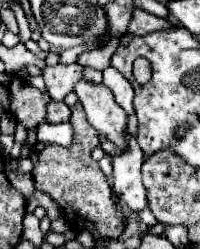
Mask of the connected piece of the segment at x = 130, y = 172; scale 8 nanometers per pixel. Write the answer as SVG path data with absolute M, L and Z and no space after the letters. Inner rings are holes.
M130 136L130 152L126 154L110 154L114 166L114 192L118 198L132 210L142 212L148 208L148 192L144 190L140 178L140 166L144 162L144 152L135 137Z

